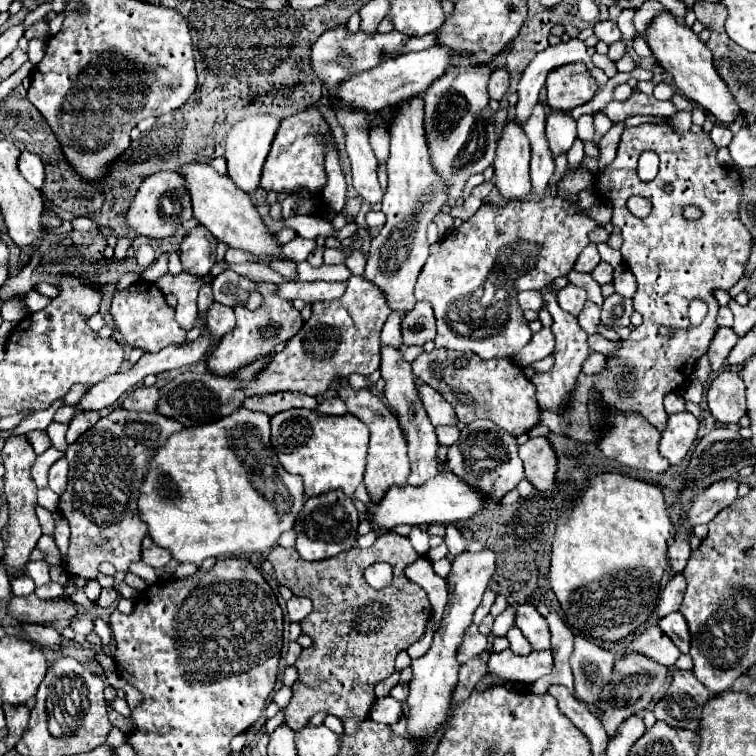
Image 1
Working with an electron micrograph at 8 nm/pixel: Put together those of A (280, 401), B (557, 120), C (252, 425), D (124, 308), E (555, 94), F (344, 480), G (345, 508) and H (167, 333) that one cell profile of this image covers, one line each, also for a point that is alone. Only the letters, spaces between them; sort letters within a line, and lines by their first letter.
A
B
C
D H
E
F
G

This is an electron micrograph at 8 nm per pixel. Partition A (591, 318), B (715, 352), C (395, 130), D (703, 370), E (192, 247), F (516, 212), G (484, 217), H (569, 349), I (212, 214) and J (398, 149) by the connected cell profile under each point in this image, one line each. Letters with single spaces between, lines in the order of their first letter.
A
B
C J
D
E
F G
H
I

